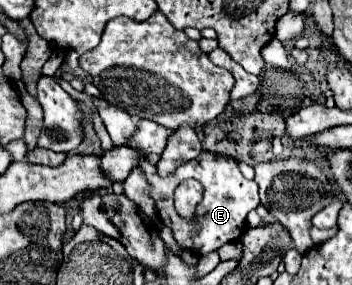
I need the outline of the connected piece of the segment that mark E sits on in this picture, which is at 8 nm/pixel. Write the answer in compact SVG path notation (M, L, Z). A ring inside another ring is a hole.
M204 150L204 152L200 152L198 158L182 164L176 170L176 174L172 174L168 178L158 178L154 174L152 164L146 162L146 160L142 160L138 166L142 166L148 182L152 184L152 198L156 200L156 208L158 208L158 216L160 216L162 224L172 228L174 238L178 240L180 246L190 248L198 256L204 256L204 254L224 246L226 242L238 240L242 236L244 228L246 228L246 214L260 204L256 182L246 180L242 176L242 172L238 168L238 160L232 158L232 156L214 154L214 152ZM188 178L196 178L204 186L204 198L197 208L200 222L194 226L186 224L174 210L174 190L178 188L180 182L184 182Z

